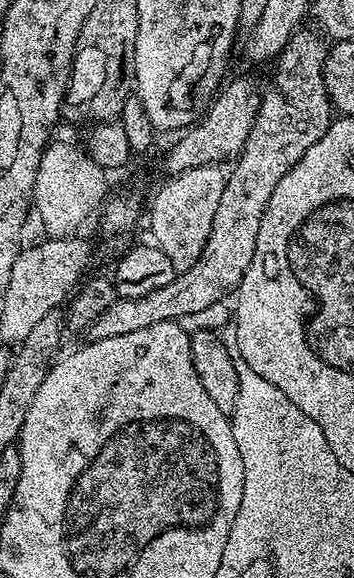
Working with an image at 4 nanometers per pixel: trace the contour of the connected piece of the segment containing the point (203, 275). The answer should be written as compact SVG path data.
M315 29L312 30L297 30L275 59L272 87L263 91L250 136L246 136L246 144L235 163L237 166L225 177L222 196L214 212L214 224L210 228L210 240L206 240L202 256L194 260L191 268L179 271L166 288L157 288L155 292L137 298L117 297L116 302L86 329L88 342L126 336L126 332L139 332L141 328L150 328L150 324L185 320L191 314L200 314L218 305L239 287L250 268L250 260L254 260L258 224L262 224L266 204L270 204L278 180L282 180L282 176L286 176L286 172L290 172L290 168L326 136L334 121L334 107L324 83L324 65L330 46Z

